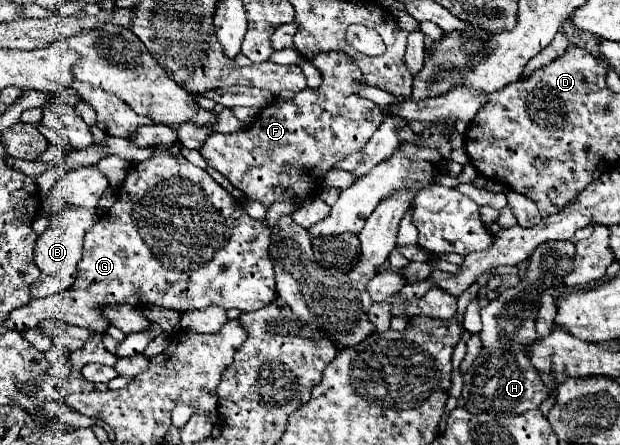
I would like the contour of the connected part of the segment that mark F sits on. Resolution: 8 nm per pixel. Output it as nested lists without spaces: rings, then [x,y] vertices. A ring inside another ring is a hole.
[[[326,52],[312,60],[312,64],[322,72],[322,86],[318,90],[302,90],[288,102],[274,102],[268,108],[260,112],[260,116],[254,120],[252,126],[248,126],[244,132],[234,134],[220,134],[212,132],[206,142],[200,148],[200,154],[204,160],[222,172],[234,188],[244,192],[250,200],[258,200],[266,208],[274,202],[286,200],[286,198],[308,198],[318,190],[318,182],[330,166],[340,162],[352,152],[358,152],[364,148],[364,144],[372,138],[372,134],[382,124],[384,116],[382,110],[366,100],[356,96],[354,92],[362,88],[360,72],[356,64],[352,64],[350,56],[344,56],[342,52]]]

